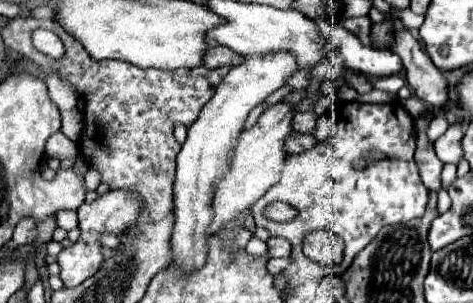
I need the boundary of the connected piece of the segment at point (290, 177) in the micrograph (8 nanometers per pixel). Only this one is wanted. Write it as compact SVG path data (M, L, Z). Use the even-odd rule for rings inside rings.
M346 102L330 140L318 142L312 150L290 154L286 158L280 182L274 184L250 210L256 226L266 228L270 236L286 238L292 244L292 262L296 262L298 254L302 254L302 240L308 232L332 230L344 240L342 268L348 270L354 256L376 238L382 226L422 218L428 202L428 190L418 176L414 148L414 118L400 102ZM372 150L386 154L386 158L368 164L364 170L354 170L354 162ZM276 200L294 206L298 216L286 224L266 220L262 210L266 204Z

